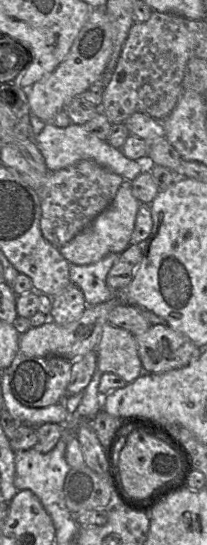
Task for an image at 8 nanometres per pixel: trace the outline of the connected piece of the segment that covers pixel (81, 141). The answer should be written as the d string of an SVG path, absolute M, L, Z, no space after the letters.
M46 123L42 131L34 137L36 145L45 159L49 171L67 168L80 160L91 159L122 176L126 181L133 181L147 168L147 162L139 162L127 158L121 149L111 146L107 141L100 140L85 128L84 125L71 123L68 127L56 127Z

